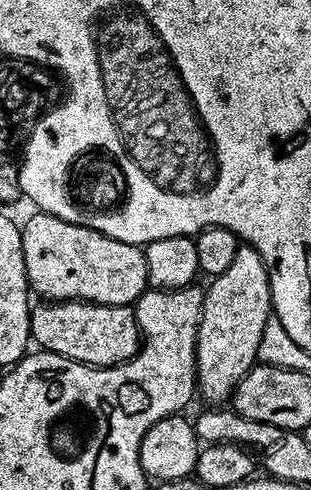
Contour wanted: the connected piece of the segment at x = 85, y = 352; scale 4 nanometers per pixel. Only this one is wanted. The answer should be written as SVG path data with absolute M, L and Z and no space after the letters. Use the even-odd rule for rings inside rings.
M40 300L31 311L31 341L40 350L56 353L86 365L124 365L139 353L141 334L130 305L92 301Z

